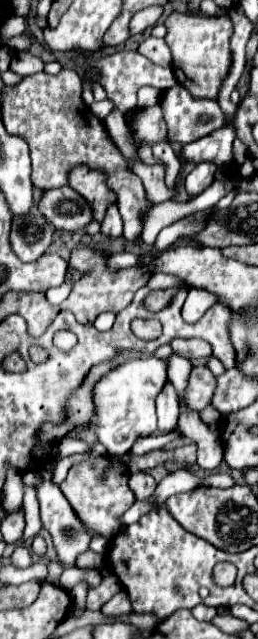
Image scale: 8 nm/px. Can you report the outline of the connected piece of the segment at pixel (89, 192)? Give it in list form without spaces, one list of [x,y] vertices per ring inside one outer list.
[[[79,163],[71,167],[69,171],[69,183],[71,189],[81,193],[93,207],[93,217],[101,223],[107,211],[107,205],[111,201],[117,203],[115,191],[109,189],[107,185],[107,173],[103,169],[93,169],[87,163]]]

